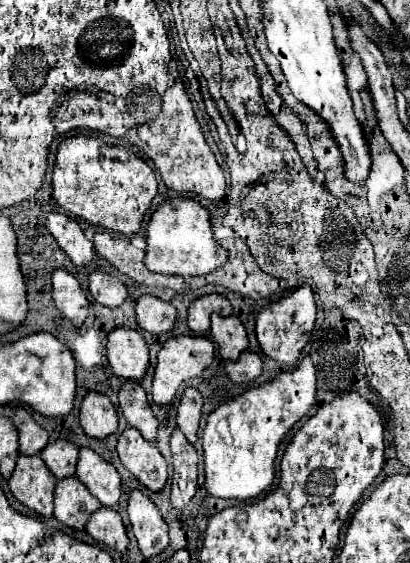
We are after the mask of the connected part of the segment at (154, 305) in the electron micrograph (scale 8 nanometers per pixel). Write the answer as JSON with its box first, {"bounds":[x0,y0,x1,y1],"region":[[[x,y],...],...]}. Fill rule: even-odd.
{"bounds":[136,294,176,334],"region":[[[144,294],[136,302],[136,320],[140,330],[146,330],[150,334],[170,332],[174,328],[176,318],[176,308],[170,302],[164,302],[156,296]]]}

